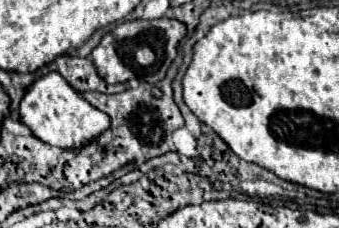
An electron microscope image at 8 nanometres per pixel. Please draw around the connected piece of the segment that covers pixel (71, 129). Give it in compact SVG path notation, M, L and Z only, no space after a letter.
M49 73L27 89L21 101L21 121L37 139L61 149L81 149L111 125L109 115L87 103L59 73Z

